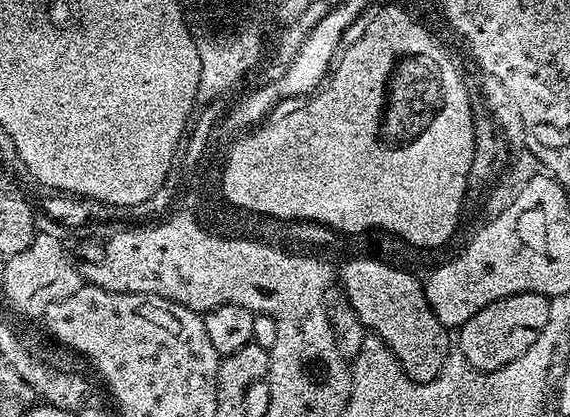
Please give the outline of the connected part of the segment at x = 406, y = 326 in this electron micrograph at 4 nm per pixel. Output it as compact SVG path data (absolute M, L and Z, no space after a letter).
M352 258L344 267L339 267L338 282L344 285L344 294L347 305L352 307L357 320L365 331L371 332L375 337L381 338L390 348L392 355L400 361L400 366L412 379L413 383L433 382L440 369L446 364L450 343L448 343L449 327L443 326L434 316L434 312L428 303L428 297L424 295L424 287L421 279L416 279L408 270L399 270L399 265L388 260L374 258Z

